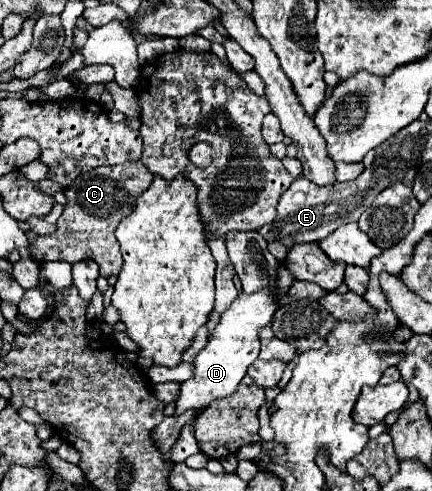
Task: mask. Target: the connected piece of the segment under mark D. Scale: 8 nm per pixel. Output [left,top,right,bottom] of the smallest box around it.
[171,266,293,462]

